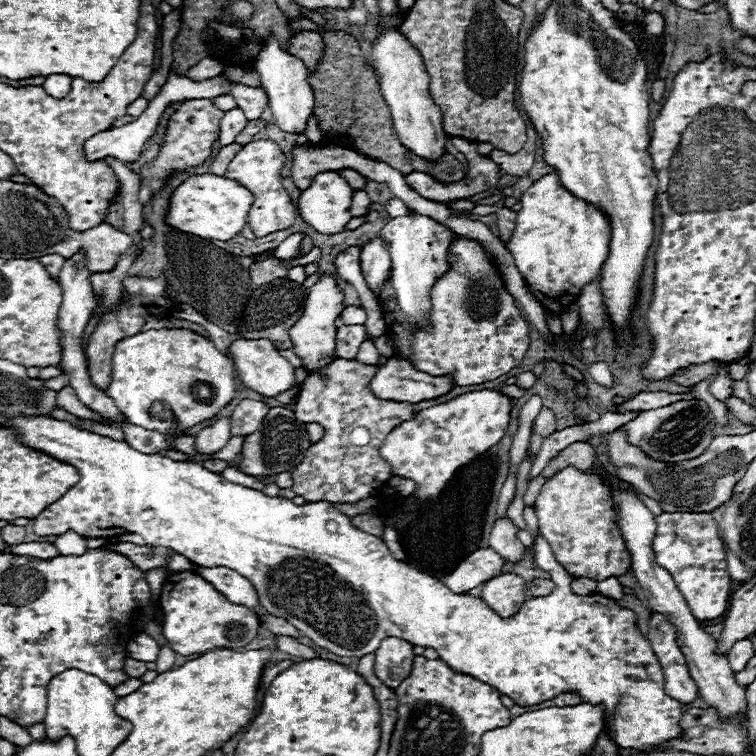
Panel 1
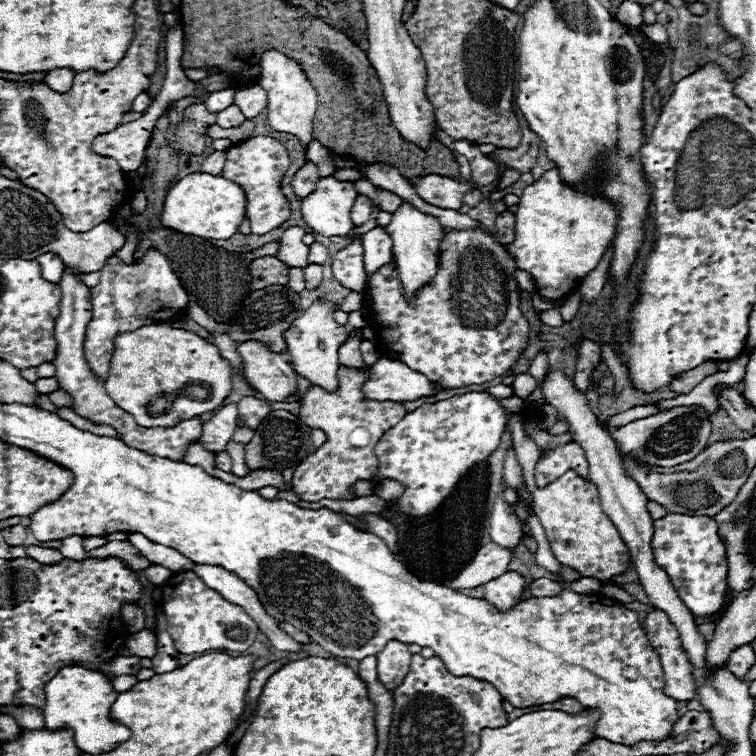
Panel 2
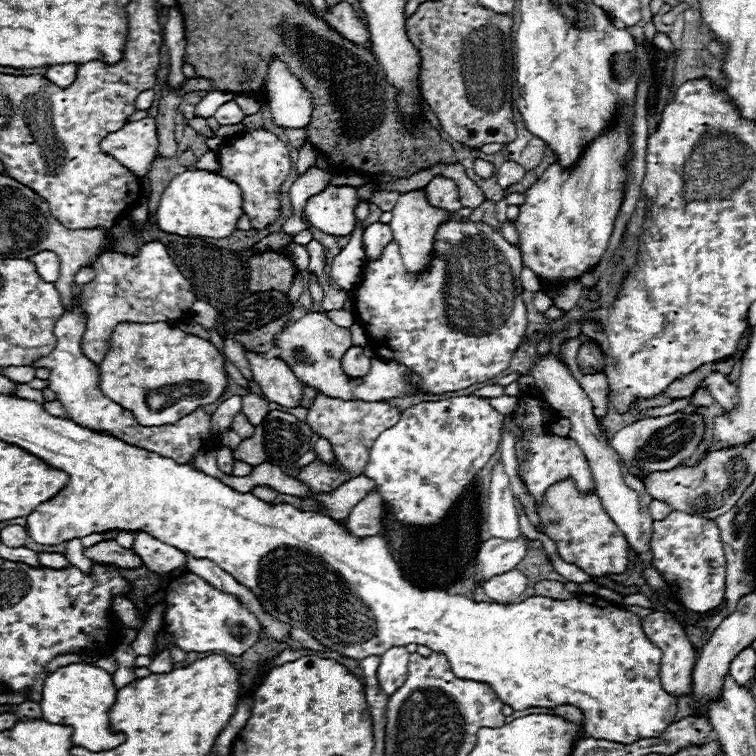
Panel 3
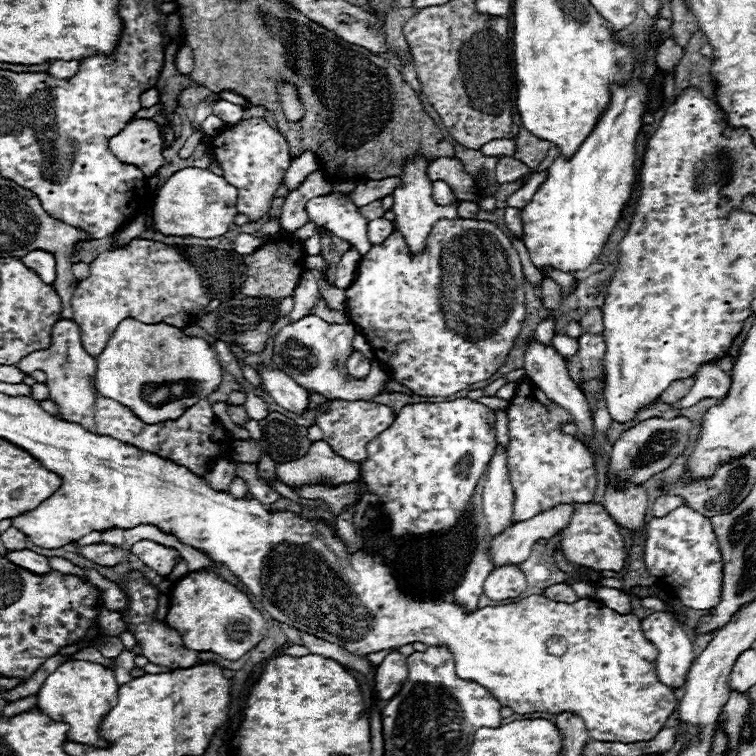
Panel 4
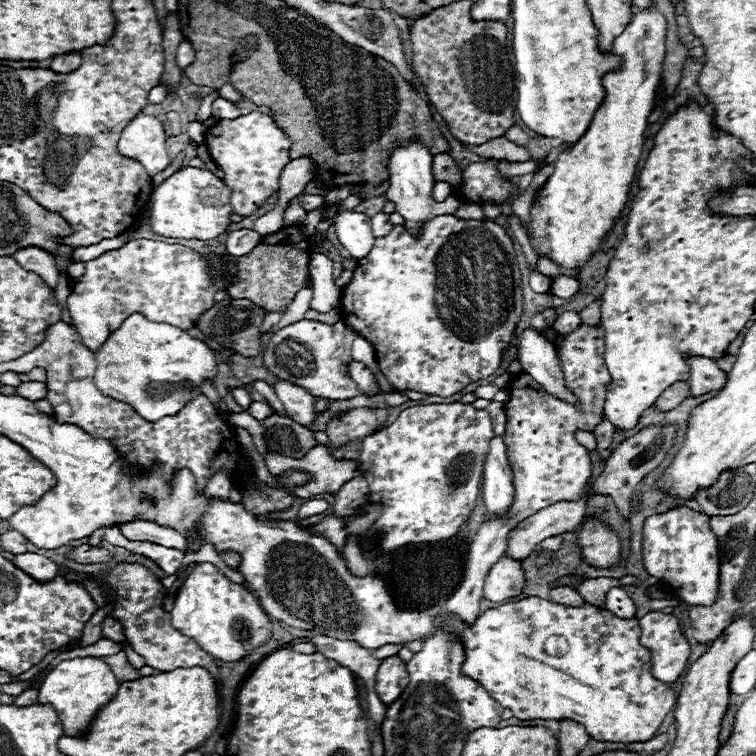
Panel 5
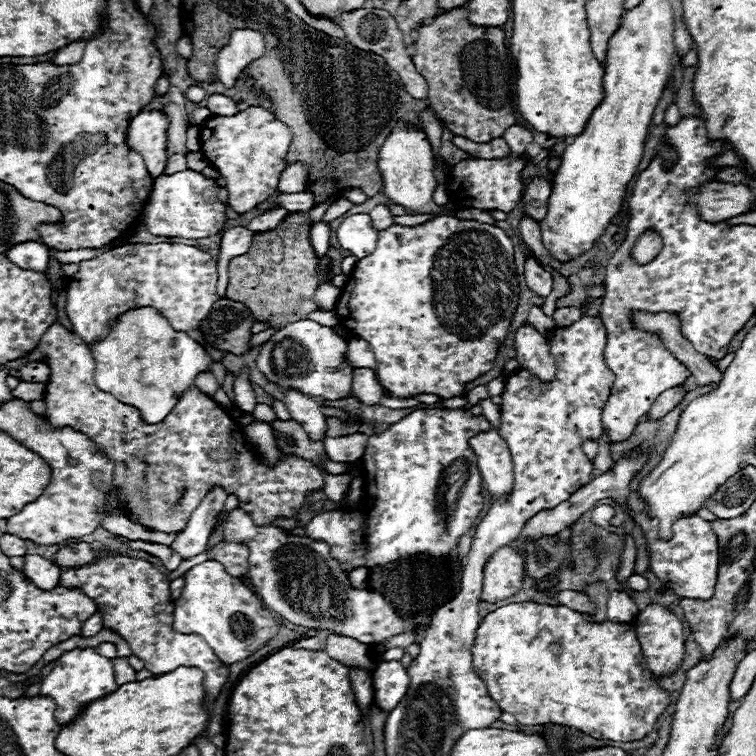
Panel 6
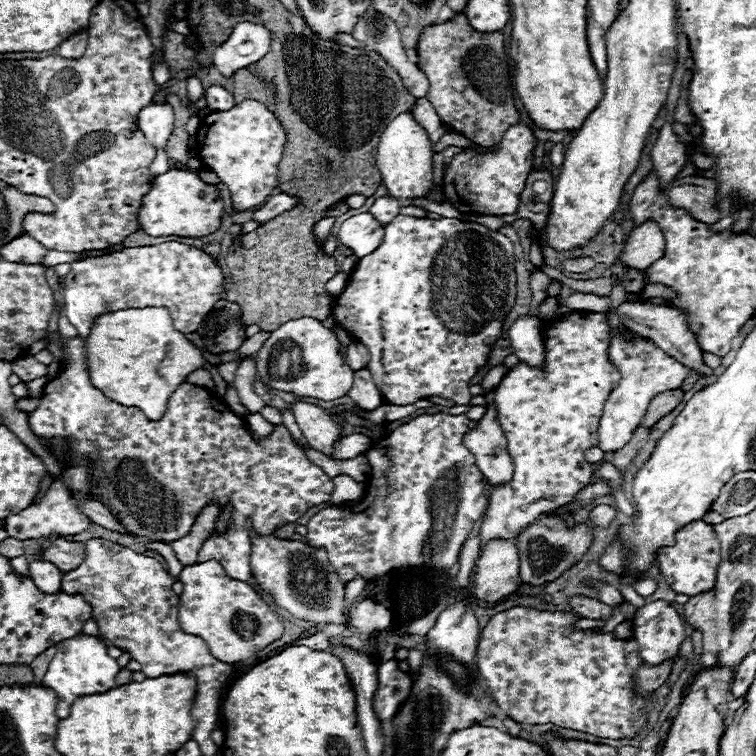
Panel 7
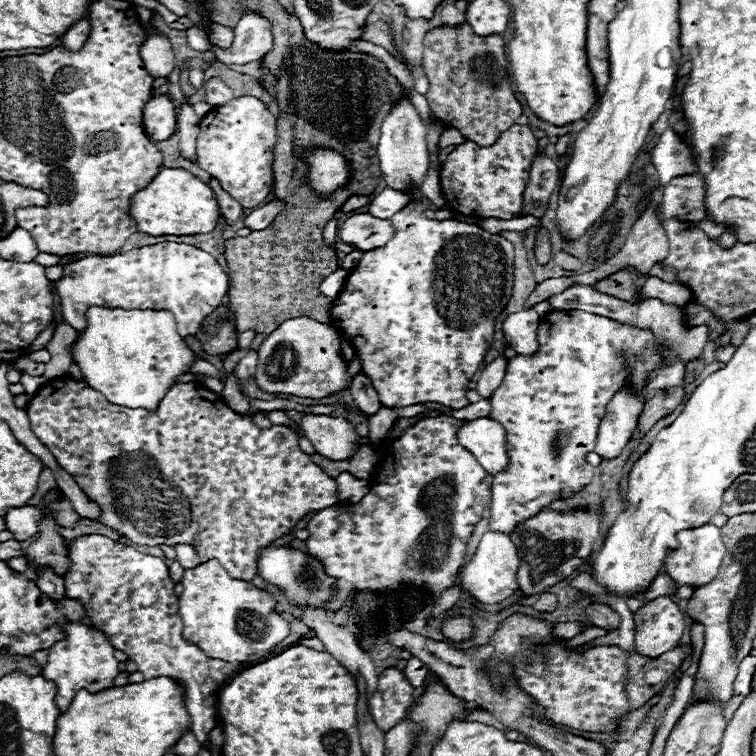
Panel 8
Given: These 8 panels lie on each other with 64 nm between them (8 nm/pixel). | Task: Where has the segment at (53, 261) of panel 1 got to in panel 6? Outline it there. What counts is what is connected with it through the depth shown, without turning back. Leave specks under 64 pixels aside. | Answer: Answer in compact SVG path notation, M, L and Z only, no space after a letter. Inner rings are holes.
M26 240L26 242L20 242L20 244L12 246L6 252L6 258L10 262L16 262L16 266L34 268L34 270L44 272L48 268L48 262L50 262L50 248L40 244L40 242Z

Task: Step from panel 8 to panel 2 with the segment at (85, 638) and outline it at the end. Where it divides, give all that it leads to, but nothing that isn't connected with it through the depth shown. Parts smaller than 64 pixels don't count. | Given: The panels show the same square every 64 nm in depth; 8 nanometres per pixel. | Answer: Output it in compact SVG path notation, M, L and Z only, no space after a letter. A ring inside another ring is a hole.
M64 666L52 680L44 686L44 722L50 730L72 728L76 748L86 754L104 754L120 746L130 738L130 730L116 724L110 718L110 708L118 698L112 682L106 674L98 670L88 670L82 666Z

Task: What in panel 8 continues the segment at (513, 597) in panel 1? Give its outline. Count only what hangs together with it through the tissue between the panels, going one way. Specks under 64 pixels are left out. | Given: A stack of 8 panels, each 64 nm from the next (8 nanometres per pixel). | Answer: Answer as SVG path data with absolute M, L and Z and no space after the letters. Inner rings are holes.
M488 530L482 536L472 560L466 564L460 582L462 582L464 590L472 598L476 598L480 604L498 604L498 602L504 602L506 598L510 598L518 590L518 582L516 582L518 568L520 568L520 558L518 558L518 550L516 550L514 542L510 540L510 536Z

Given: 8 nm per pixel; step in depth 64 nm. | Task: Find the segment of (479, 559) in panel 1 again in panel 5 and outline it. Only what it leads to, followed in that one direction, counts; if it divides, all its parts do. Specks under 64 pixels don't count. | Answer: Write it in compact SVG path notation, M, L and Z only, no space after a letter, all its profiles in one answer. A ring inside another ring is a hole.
M578 498L574 502L564 500L526 518L516 530L512 530L506 554L526 560L544 538L572 532L586 512L586 502L588 498Z

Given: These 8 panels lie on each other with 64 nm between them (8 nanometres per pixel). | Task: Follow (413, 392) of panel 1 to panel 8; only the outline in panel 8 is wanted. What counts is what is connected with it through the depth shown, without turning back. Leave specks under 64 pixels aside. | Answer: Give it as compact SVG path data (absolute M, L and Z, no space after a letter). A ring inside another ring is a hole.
M306 316L290 318L290 320L282 322L272 334L268 334L268 338L260 344L258 364L256 364L256 372L252 374L252 378L262 392L294 394L300 398L324 398L324 396L330 396L330 394L336 394L336 392L348 388L352 382L352 378L346 370L344 358L340 354L340 334L336 332L336 328L332 324L320 324Z

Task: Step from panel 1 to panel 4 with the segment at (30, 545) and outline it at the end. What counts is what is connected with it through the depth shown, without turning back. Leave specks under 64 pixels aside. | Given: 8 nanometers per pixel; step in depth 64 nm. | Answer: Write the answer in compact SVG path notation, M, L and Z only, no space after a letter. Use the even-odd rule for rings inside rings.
M48 558L48 560L52 562L54 570L58 570L58 572L62 572L62 574L76 574L76 576L80 576L82 580L89 582L89 579L86 578L86 574L84 574L84 570L78 568L78 566L74 566L74 564L70 564L68 560L64 560L64 558Z

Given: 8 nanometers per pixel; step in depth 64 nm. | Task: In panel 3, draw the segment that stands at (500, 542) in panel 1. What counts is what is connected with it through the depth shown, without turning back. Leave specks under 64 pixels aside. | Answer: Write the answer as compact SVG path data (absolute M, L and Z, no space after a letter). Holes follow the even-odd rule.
M502 460L496 462L488 492L488 530L492 538L518 538L518 510L510 488L510 478L504 472Z

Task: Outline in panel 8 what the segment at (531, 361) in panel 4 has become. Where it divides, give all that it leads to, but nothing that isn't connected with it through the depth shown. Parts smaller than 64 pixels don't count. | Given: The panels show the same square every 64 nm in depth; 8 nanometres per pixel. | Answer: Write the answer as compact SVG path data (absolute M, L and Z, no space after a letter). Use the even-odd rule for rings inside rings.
M522 310L506 316L502 322L502 334L518 354L534 354L538 350L538 324L540 316L534 310Z

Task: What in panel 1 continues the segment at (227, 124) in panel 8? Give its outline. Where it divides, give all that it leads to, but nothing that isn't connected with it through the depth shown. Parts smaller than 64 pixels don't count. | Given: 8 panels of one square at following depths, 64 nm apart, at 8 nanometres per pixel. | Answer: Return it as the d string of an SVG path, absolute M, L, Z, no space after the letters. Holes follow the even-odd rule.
M254 140L254 142L248 142L240 152L236 152L236 156L232 158L232 162L228 164L228 168L224 172L226 178L240 182L246 190L252 192L254 202L248 212L248 226L252 228L252 232L258 238L268 236L278 230L284 230L284 228L290 228L294 224L296 208L294 208L288 192L282 188L282 178L280 178L284 164L286 164L286 156L276 142Z

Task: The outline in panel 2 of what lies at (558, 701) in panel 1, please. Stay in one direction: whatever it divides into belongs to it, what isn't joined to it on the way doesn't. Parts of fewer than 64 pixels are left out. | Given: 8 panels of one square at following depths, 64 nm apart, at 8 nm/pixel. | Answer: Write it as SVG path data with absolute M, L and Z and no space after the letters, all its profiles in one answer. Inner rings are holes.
M564 698L564 700L554 702L554 704L544 704L540 708L544 708L544 710L562 710L562 712L568 712L568 714L578 714L582 710L582 706L572 698Z

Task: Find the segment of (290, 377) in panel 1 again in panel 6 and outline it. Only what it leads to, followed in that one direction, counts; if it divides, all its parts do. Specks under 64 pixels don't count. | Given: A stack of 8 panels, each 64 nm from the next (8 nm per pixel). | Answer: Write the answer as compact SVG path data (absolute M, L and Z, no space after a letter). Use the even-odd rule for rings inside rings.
M288 390L284 404L292 414L292 418L306 430L310 440L322 442L326 438L326 430L328 430L326 416L310 396L304 396L296 390Z

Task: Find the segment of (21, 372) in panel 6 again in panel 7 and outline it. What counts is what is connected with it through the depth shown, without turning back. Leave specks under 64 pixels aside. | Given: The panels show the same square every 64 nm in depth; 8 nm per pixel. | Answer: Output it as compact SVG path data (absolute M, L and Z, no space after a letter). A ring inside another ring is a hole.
M34 356L16 358L16 360L12 362L12 370L14 370L14 374L20 376L22 382L26 382L26 380L36 380L36 378L46 376L46 366L44 366L42 362L38 362Z

